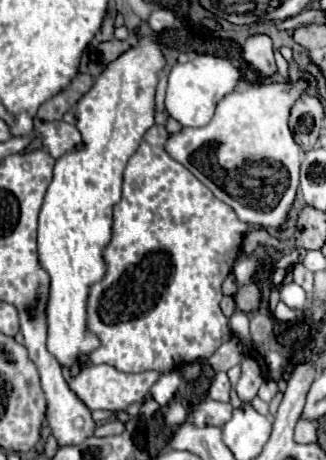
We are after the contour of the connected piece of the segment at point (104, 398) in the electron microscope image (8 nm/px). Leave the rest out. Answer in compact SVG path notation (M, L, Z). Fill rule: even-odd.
M99 364L99 366L89 366L85 370L81 370L75 378L69 380L69 386L73 388L73 392L87 404L89 410L125 410L129 404L143 400L145 396L149 396L151 386L159 380L159 372L149 370L149 372L139 372L139 374L127 374L127 372L119 372L117 368L109 366L109 364Z

